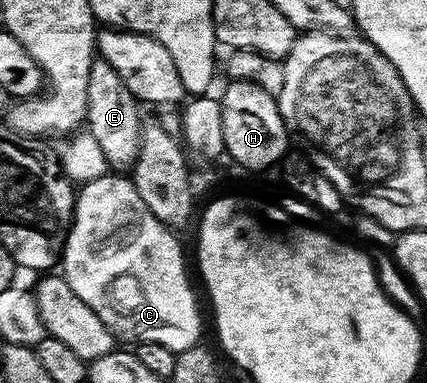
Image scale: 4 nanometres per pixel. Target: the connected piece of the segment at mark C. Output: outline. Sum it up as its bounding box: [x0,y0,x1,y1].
[62,175,201,354]

